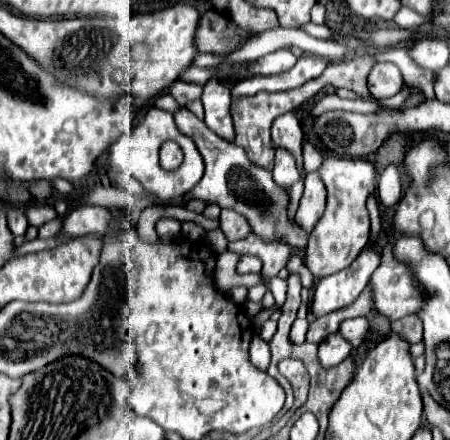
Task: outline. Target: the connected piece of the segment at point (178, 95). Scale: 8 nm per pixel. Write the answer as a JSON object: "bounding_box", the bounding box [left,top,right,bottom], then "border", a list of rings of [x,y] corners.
{"bounding_box":[165,80,203,106],"border":[[[177,80],[171,88],[165,90],[167,94],[171,94],[181,106],[185,106],[187,102],[193,102],[193,100],[199,100],[201,94],[203,94],[203,86],[195,86],[195,84],[187,84],[183,80]]]}

